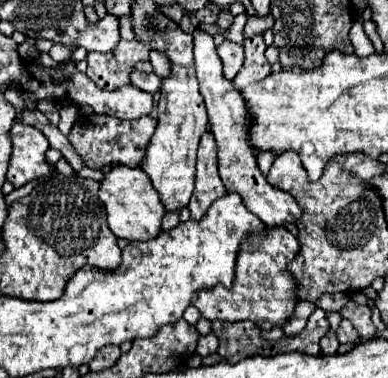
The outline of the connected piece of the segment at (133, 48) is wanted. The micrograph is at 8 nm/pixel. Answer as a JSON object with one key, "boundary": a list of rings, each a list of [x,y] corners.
{"boundary":[[[120,17],[120,43],[108,53],[88,53],[86,75],[100,89],[118,89],[130,83],[130,73],[138,61],[148,61],[150,47],[140,43],[132,31],[132,19]]]}

